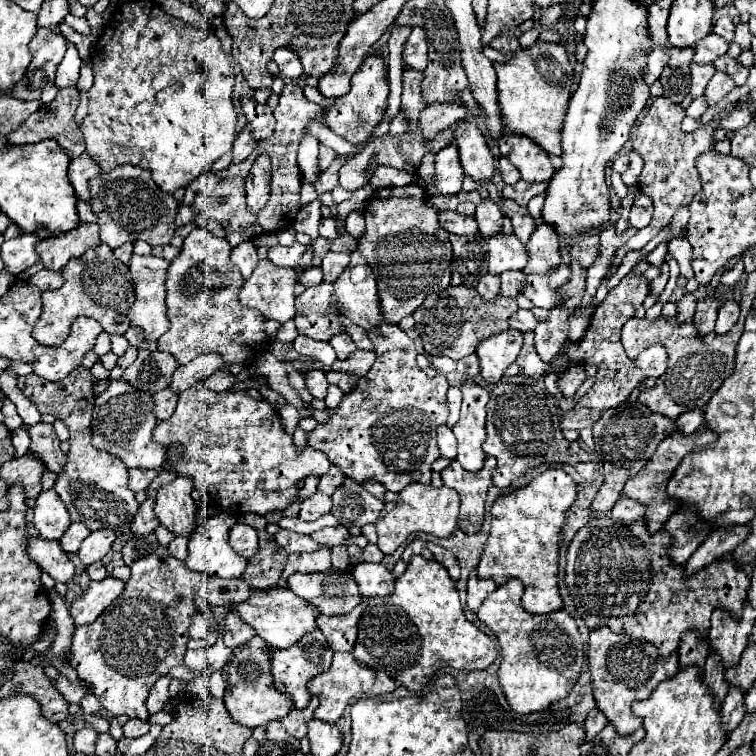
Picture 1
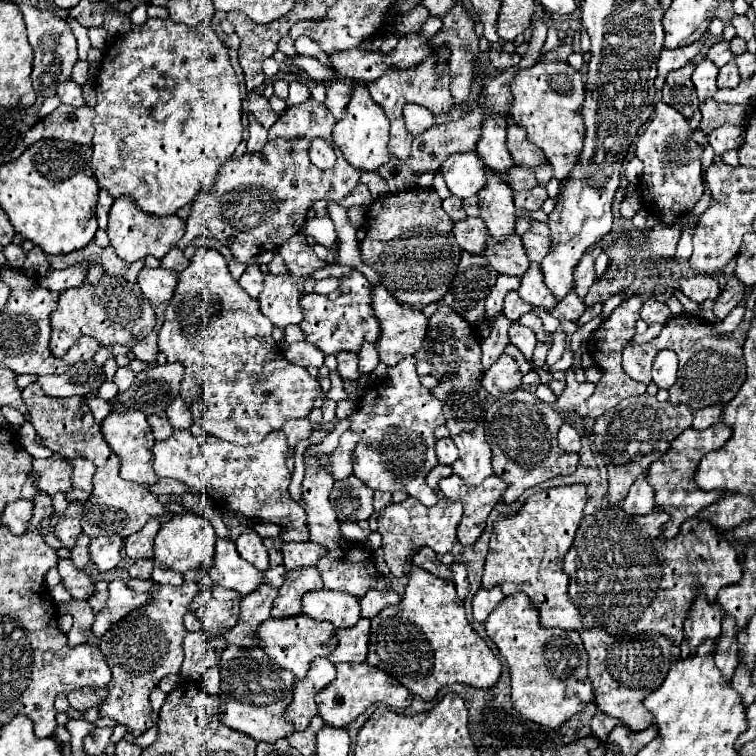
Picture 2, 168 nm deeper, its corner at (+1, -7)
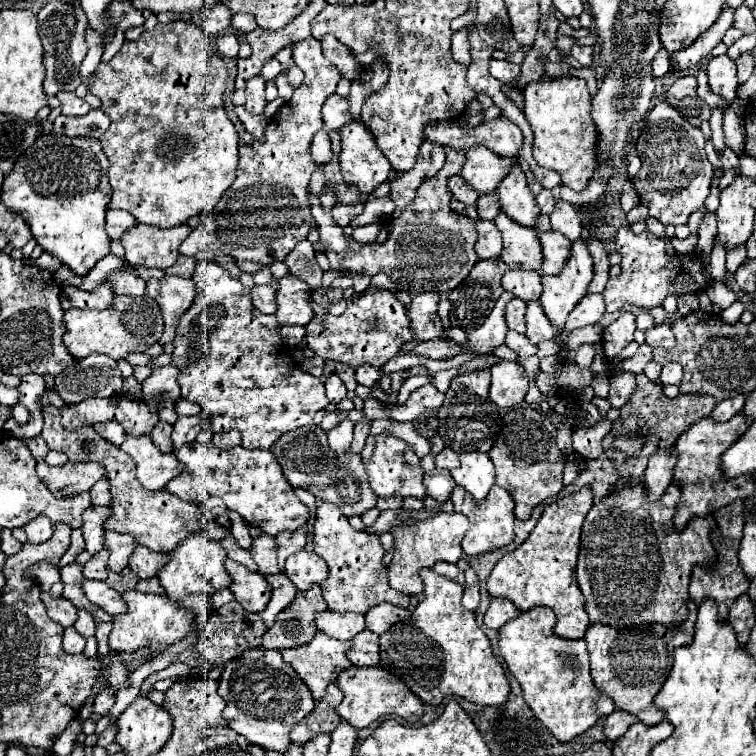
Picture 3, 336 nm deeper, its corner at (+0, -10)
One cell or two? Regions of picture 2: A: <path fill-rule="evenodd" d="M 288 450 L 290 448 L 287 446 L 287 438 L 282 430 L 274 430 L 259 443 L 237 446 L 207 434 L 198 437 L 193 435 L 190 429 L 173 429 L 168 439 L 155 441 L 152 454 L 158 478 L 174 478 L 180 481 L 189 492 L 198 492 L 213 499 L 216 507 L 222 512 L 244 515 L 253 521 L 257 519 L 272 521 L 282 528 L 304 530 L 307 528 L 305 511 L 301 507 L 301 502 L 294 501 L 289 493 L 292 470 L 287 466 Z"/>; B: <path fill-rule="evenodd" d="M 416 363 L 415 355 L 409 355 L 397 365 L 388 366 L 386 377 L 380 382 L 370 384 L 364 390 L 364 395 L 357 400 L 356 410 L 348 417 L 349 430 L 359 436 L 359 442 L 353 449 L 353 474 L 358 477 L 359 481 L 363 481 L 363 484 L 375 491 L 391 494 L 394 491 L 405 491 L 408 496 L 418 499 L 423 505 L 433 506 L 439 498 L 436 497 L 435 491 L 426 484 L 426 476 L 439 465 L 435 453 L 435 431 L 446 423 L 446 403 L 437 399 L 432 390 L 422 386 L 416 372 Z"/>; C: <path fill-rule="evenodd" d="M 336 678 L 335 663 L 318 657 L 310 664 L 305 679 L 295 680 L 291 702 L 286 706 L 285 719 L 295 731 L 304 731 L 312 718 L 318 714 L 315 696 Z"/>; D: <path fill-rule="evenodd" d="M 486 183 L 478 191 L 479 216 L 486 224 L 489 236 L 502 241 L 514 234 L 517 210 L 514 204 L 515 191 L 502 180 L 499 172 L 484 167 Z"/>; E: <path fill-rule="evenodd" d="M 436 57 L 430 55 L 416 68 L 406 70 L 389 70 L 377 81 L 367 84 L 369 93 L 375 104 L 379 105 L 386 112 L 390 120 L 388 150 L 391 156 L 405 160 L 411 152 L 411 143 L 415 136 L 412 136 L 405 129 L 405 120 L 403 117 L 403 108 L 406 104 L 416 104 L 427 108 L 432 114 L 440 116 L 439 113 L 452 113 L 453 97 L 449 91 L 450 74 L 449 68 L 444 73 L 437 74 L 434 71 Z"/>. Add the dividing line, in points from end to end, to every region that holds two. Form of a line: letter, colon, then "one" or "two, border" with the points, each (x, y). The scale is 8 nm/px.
A: one
B: one
C: one
D: one
E: one

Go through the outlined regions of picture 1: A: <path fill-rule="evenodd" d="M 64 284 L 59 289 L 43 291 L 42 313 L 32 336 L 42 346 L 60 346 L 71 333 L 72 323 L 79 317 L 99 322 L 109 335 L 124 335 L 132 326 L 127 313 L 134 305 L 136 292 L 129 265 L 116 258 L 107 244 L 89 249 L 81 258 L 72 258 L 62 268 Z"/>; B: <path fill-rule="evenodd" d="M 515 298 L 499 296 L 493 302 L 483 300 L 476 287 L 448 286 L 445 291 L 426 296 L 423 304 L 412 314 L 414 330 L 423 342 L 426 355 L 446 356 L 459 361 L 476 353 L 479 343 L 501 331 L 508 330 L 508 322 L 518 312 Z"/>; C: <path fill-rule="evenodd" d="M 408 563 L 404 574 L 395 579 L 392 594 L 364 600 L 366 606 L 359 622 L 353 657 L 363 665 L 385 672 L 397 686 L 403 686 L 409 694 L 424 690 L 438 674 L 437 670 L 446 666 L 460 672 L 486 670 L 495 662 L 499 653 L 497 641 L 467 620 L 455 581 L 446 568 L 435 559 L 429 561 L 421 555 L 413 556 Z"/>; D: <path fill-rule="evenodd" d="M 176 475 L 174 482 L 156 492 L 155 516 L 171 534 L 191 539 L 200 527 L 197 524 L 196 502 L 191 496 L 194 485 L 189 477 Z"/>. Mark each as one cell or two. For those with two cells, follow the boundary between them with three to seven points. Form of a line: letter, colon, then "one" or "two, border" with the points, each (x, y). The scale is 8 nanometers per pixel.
A: one
B: one
C: one
D: one

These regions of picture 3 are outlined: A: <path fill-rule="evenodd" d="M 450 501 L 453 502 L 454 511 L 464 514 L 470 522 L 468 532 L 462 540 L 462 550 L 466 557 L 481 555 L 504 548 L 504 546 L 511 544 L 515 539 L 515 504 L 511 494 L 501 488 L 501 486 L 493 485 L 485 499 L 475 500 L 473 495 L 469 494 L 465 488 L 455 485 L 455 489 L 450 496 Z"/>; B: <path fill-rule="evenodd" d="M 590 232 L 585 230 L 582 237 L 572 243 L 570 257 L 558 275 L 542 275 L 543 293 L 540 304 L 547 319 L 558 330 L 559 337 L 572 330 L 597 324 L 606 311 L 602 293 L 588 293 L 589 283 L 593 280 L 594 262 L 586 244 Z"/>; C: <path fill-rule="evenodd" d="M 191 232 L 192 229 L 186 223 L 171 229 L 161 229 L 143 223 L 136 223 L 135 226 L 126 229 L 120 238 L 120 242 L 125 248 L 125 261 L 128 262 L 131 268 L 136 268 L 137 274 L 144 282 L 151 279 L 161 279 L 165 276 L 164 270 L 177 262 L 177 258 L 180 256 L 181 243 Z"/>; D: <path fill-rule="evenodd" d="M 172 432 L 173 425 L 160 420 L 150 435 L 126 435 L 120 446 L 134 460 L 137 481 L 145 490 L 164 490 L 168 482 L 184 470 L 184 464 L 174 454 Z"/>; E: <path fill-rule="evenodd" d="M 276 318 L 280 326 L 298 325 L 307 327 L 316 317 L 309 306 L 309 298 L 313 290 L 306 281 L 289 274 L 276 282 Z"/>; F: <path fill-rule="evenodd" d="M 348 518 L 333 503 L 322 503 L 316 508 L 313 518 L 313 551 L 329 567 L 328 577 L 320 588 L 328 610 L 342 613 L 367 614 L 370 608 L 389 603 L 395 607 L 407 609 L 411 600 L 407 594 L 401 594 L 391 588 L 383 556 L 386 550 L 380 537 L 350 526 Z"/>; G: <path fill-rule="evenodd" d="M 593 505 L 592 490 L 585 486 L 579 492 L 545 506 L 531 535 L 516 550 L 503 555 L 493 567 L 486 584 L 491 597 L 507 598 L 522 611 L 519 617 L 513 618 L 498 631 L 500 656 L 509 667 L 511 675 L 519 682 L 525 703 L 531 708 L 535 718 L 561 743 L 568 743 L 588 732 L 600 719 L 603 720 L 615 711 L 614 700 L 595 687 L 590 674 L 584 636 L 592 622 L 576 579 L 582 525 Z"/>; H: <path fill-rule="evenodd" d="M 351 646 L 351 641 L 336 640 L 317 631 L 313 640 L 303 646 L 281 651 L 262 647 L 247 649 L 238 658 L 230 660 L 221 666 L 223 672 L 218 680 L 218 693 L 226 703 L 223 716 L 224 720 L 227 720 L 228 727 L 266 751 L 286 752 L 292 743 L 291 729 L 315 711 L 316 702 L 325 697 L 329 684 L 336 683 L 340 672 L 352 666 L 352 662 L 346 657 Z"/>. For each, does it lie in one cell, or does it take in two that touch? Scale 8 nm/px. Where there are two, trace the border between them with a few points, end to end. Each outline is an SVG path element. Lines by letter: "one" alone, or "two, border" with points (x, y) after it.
A: one
B: two, border (588, 293), (569, 312), (563, 327), (564, 333)
C: two, border (135, 267), (156, 267), (163, 270)
D: two, border (150, 435), (151, 441), (161, 451), (173, 452)
E: one
F: one
G: two, border (522, 612), (539, 605), (547, 606), (555, 615), (553, 631), (557, 635), (583, 639)
H: two, border (281, 651), (282, 658), (296, 671), (316, 701)

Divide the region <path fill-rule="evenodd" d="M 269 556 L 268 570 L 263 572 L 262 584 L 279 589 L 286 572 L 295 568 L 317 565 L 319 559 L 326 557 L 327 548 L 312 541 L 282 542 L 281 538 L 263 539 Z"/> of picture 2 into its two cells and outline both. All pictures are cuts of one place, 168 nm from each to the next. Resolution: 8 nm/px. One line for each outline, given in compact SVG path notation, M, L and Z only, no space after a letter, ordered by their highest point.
M279 537L263 539L263 545L269 556L269 567L263 572L262 584L273 586L275 589L279 589L283 585L287 572L286 568L283 567L282 544Z
M312 541L283 542L281 546L283 567L286 571L317 565L319 559L326 557L327 548Z

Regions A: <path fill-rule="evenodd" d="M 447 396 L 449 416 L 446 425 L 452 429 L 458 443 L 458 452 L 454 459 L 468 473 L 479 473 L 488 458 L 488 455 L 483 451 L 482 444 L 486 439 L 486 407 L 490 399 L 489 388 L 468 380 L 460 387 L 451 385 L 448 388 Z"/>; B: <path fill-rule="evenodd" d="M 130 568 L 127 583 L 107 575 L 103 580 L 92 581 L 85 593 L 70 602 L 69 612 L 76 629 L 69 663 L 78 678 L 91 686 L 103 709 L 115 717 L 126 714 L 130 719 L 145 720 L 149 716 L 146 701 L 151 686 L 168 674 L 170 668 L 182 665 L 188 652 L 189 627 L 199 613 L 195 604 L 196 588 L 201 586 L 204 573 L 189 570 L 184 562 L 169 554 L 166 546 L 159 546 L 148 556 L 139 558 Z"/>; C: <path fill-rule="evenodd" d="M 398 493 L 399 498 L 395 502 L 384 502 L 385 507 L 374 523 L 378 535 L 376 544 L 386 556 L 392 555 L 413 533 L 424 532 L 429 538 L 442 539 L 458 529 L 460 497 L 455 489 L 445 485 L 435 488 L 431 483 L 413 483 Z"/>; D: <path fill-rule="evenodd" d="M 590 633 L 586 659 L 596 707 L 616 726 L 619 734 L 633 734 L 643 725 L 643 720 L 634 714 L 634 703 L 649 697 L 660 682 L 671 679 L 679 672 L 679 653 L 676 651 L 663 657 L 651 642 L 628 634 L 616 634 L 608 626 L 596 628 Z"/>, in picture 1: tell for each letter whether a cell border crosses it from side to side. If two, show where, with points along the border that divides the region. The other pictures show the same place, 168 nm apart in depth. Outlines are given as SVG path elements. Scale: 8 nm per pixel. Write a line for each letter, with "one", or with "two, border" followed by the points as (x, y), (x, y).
A: two, border (460, 387), (461, 405), (459, 417), (452, 428)
B: two, border (126, 583), (123, 591), (93, 621), (76, 626)
C: one
D: one

